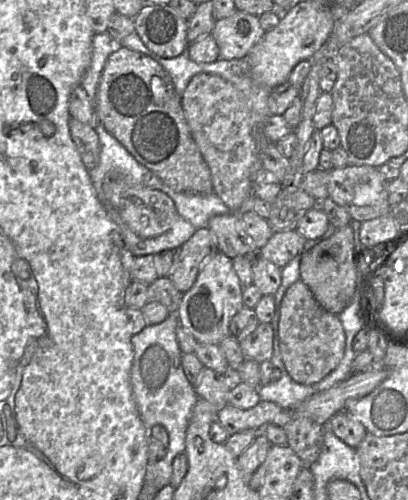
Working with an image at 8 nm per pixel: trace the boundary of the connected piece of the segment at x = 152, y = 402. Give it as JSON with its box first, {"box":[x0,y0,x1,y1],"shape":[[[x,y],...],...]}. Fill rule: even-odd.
{"box":[130,314,198,460],"shape":[[[177,314],[169,316],[159,324],[145,326],[131,337],[134,358],[130,370],[130,383],[140,418],[147,428],[162,425],[169,437],[167,455],[172,460],[185,452],[186,431],[198,396],[186,378],[182,365],[176,329],[179,325]]]}

